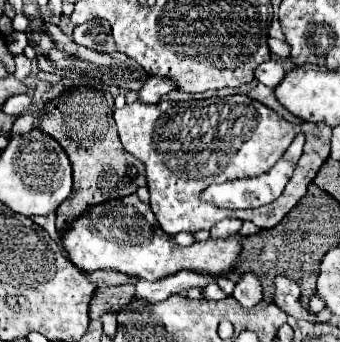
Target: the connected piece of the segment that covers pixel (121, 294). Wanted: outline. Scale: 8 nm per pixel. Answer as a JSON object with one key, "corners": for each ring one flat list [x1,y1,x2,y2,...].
{"corners":[[118,285,96,291,90,302,90,319,100,318,107,312,119,311,130,302,132,295,134,295,134,285]]}

